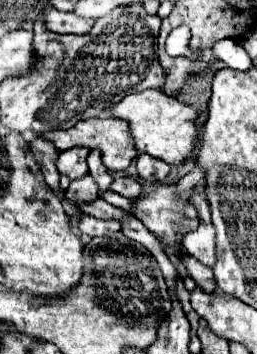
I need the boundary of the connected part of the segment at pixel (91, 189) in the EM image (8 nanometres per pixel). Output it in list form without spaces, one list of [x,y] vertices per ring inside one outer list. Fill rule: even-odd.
[[[84,175],[76,181],[70,183],[68,191],[66,191],[66,197],[68,197],[68,203],[88,203],[88,199],[96,199],[98,197],[98,185],[96,181],[92,179],[92,175]]]

